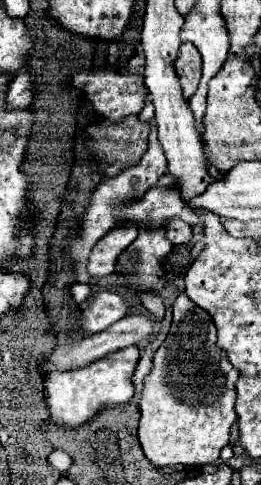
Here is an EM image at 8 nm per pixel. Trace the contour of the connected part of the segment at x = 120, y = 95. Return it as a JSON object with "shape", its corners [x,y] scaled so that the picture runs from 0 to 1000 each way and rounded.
{"shape":[[[352,146],[352,151],[299,151],[276,171],[307,184],[322,184],[330,200],[360,212],[360,229],[383,233],[406,245],[460,249],[490,237],[536,233],[536,249],[582,249],[590,245],[590,212],[559,208],[567,184],[552,175],[552,159],[529,151],[490,151],[490,155],[452,155],[437,146]]]}

